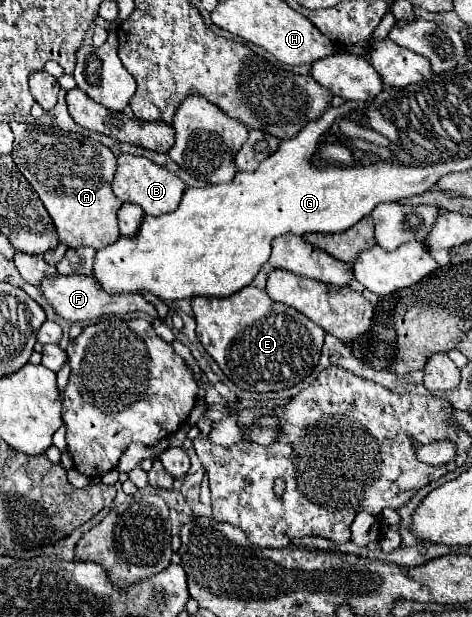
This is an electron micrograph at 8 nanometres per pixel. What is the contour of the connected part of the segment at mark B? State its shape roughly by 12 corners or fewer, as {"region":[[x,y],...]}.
{"region":[[121,154],[115,196],[147,216],[175,212],[183,180],[143,156]]}

